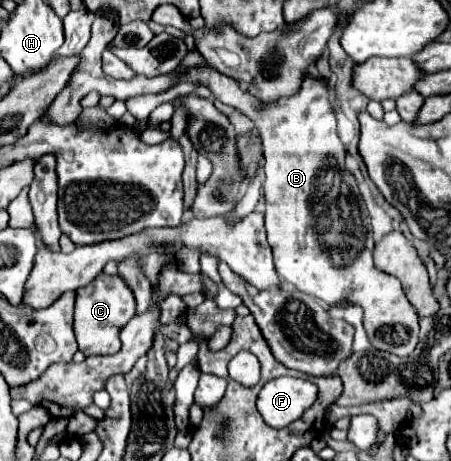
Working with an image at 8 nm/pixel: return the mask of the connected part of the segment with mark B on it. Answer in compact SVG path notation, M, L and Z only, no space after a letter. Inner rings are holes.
M97 16L93 22L93 32L91 32L91 40L87 44L87 48L81 52L81 64L77 66L77 70L73 72L69 86L65 86L65 90L61 90L53 104L51 104L51 120L61 122L61 124L69 124L71 120L79 118L81 114L81 98L91 92L97 90L99 94L111 94L119 100L137 96L137 94L157 94L163 92L179 82L201 82L203 86L207 86L213 96L217 100L221 100L223 104L231 104L237 110L241 110L245 116L249 116L251 120L255 120L255 132L261 136L261 144L263 144L263 154L265 154L265 184L263 184L263 196L265 196L265 230L267 230L267 242L273 250L273 260L275 260L275 270L281 276L281 280L287 280L289 284L293 284L297 290L305 292L305 294L313 294L319 300L323 300L327 306L345 300L349 304L359 304L365 310L363 316L363 326L367 330L367 336L371 340L371 344L377 350L383 352L393 352L395 356L409 356L409 352L413 352L413 348L417 346L419 340L419 318L415 308L409 304L409 300L405 298L401 284L377 270L373 266L373 232L371 232L371 222L369 222L369 212L365 202L361 200L361 196L357 196L353 192L353 188L357 188L357 182L353 178L351 172L345 170L345 148L341 144L341 140L337 138L337 130L335 130L335 114L329 112L329 96L327 96L327 84L307 76L303 80L301 90L291 96L291 98L279 98L275 104L263 106L259 102L255 102L249 94L243 92L243 88L239 86L239 82L221 76L215 68L191 68L187 72L171 72L169 76L159 76L159 78L145 78L145 76L137 76L129 82L121 82L121 80L113 80L109 76L103 74L101 70L101 60L97 60L97 56L103 54L103 50L107 48L107 44L115 38L117 34L117 26L113 22L113 18L109 16ZM333 240L349 240L349 246L345 250L335 250L333 248Z

